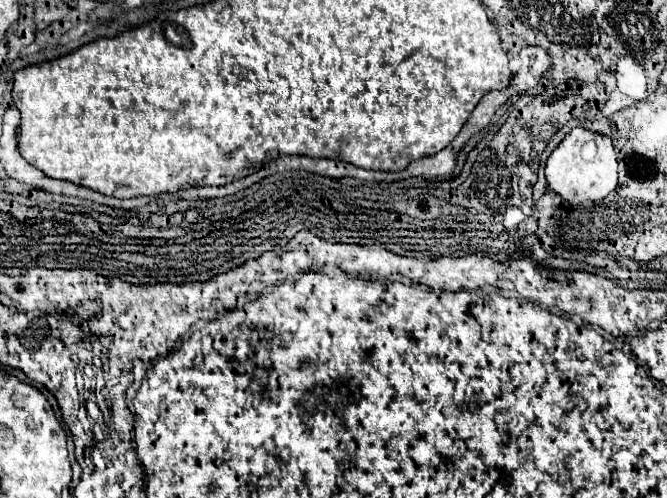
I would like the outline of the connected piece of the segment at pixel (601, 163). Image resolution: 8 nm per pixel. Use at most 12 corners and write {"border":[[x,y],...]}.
{"border":[[571,129],[549,155],[549,189],[569,203],[617,187],[611,139]]}

